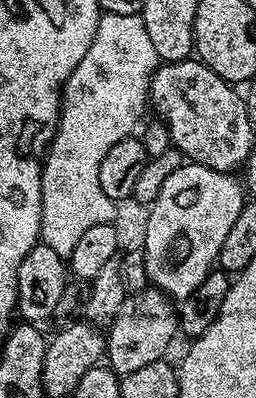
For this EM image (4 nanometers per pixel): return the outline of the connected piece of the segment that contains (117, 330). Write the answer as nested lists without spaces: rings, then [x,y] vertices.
[[[151,286],[140,292],[129,292],[112,324],[106,328],[106,364],[117,376],[134,374],[150,362],[158,362],[169,354],[172,339],[178,336],[178,308],[159,288]]]

